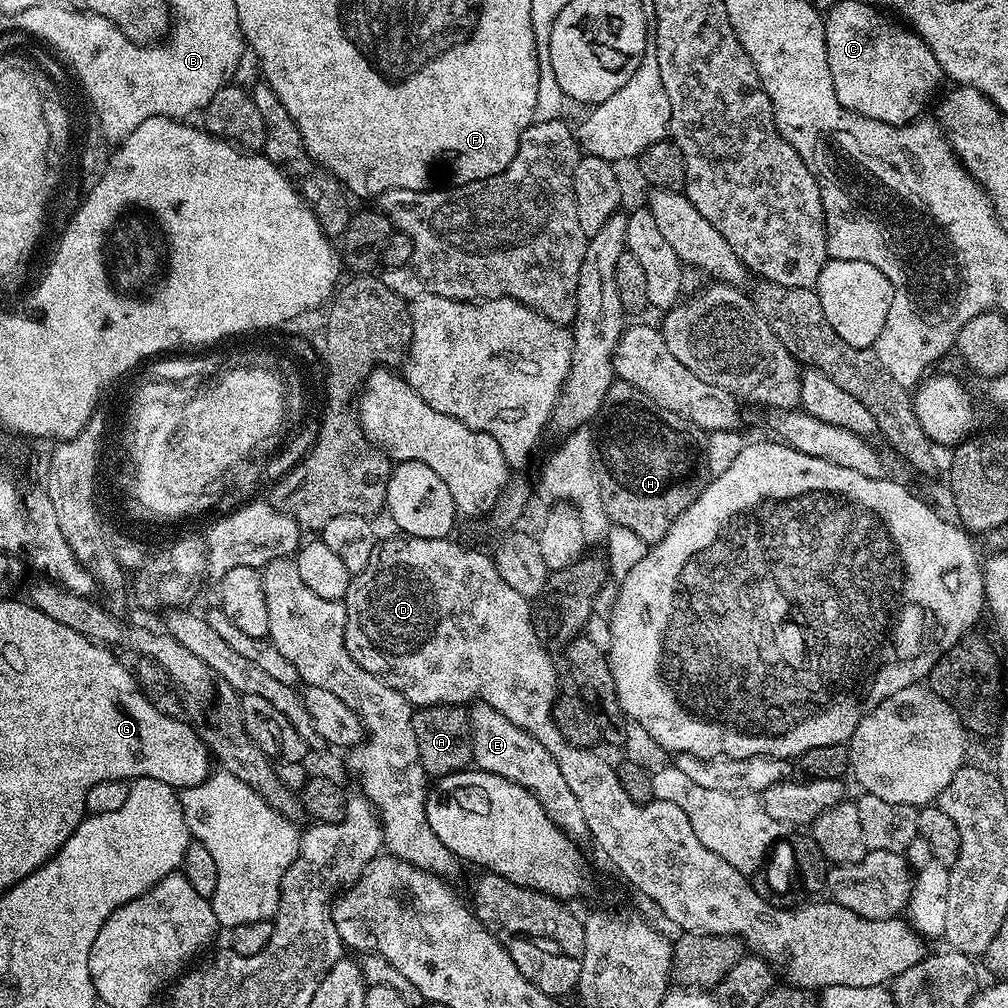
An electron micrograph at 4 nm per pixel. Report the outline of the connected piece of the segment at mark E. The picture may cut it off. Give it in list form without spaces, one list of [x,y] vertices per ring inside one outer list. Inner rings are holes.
[[[483,702],[471,705],[468,721],[472,727],[472,764],[479,771],[498,774],[510,782],[518,782],[518,786],[530,790],[534,794],[534,798],[538,798],[538,802],[542,802],[546,814],[550,814],[554,823],[559,828],[563,828],[569,836],[573,838],[588,836],[586,818],[582,818],[582,806],[578,806],[578,798],[574,798],[570,786],[566,786],[566,778],[562,778],[562,770],[558,770],[556,759],[546,750],[546,746],[542,746],[542,742],[538,742],[538,738],[531,736],[524,728],[514,726],[514,722],[510,722],[510,718],[498,714],[498,710],[494,710],[489,704]]]

